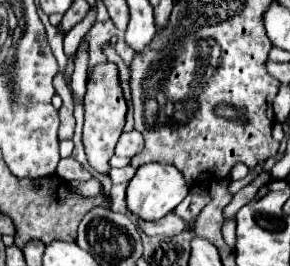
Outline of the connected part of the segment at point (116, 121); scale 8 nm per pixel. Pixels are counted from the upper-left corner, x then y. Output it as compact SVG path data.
M104 62L100 64L94 74L88 80L88 90L84 96L84 108L86 108L86 122L84 122L84 148L86 148L86 156L88 162L94 170L108 174L110 172L110 158L114 156L114 148L116 142L122 134L124 128L124 118L126 118L126 102L122 98L122 88L118 82L118 70L116 64Z

